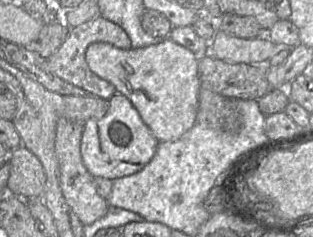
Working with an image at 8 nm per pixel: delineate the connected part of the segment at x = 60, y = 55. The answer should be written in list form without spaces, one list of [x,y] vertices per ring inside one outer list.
[[[98,16],[84,24],[72,28],[62,46],[52,56],[47,58],[48,66],[64,81],[82,88],[98,98],[109,100],[117,93],[115,87],[110,82],[94,74],[85,59],[88,46],[96,42],[108,43],[125,50],[132,48],[131,40],[122,27],[102,16]]]

